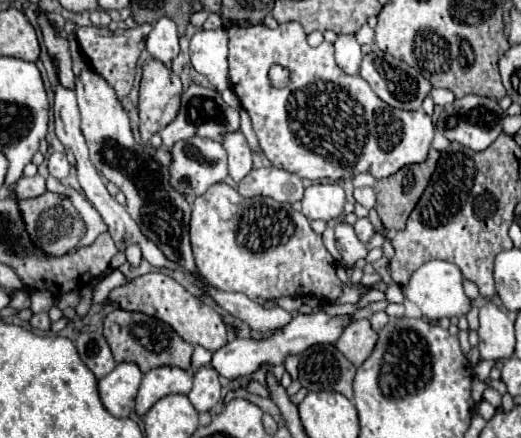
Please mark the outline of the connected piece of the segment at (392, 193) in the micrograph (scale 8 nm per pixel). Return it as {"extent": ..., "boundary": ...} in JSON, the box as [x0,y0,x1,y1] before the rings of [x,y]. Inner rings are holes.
{"extent":[377,150,439,230],"boundary":[[[431,150],[429,158],[421,164],[405,166],[389,178],[377,180],[377,214],[387,230],[403,230],[411,210],[419,202],[429,178],[437,166],[439,152]]]}

